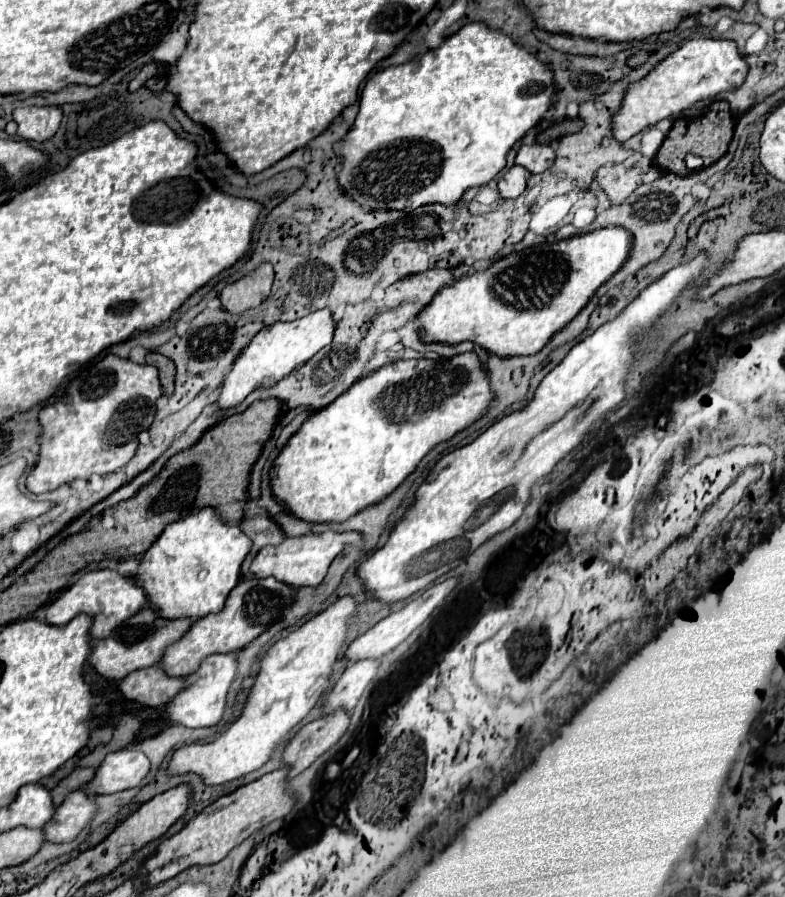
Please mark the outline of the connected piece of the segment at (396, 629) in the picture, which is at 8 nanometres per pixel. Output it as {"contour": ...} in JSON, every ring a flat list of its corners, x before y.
{"contour":[[454,577,454,579,448,579,448,581,442,581,442,583,434,585,434,587,430,587,426,593,422,593,418,599,410,601,404,609,400,609,400,611,388,615,386,619,382,619,380,623,376,623,372,629,368,629,366,633,362,633,360,637,356,637,356,639,350,643,350,647,348,647,346,653,344,653,344,661,348,661,348,663,352,665,352,663,356,663,356,661,360,661,360,659,378,659,378,657,390,653,390,651,392,651,396,645,400,645,416,627,420,627,420,625,424,623,424,619,428,619,428,615,432,613,432,609,436,609,436,607,446,599,446,595,456,587,456,583,458,583,458,579]]}

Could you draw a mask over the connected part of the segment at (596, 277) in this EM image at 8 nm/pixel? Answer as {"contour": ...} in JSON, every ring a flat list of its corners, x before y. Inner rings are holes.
{"contour":[[604,227,510,253,494,261,488,269,470,271,454,285,440,289,426,309,418,313,418,321,422,323,420,339,424,343,448,345,472,341,500,357,534,355,624,265,630,245,632,237,626,229]]}

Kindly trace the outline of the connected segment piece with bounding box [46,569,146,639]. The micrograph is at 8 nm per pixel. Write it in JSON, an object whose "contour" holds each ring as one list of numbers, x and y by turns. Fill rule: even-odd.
{"contour":[[110,569,90,571,90,573,84,573,74,585,70,585,62,595,58,595,48,605,46,623,48,625,66,625,76,615,86,613,94,619,94,623,90,627,90,637,102,639,102,637,108,637,126,617,132,617,134,613,138,613,144,605,146,605,146,595,130,577,122,577]]}

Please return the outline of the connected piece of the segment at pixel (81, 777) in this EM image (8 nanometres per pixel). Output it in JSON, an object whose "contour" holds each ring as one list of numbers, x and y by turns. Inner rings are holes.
{"contour":[[74,769,68,777,64,777,64,779,50,791,54,805,58,807,68,793,78,791,78,789,84,789,86,783,92,779,92,775,94,775,94,769]]}

